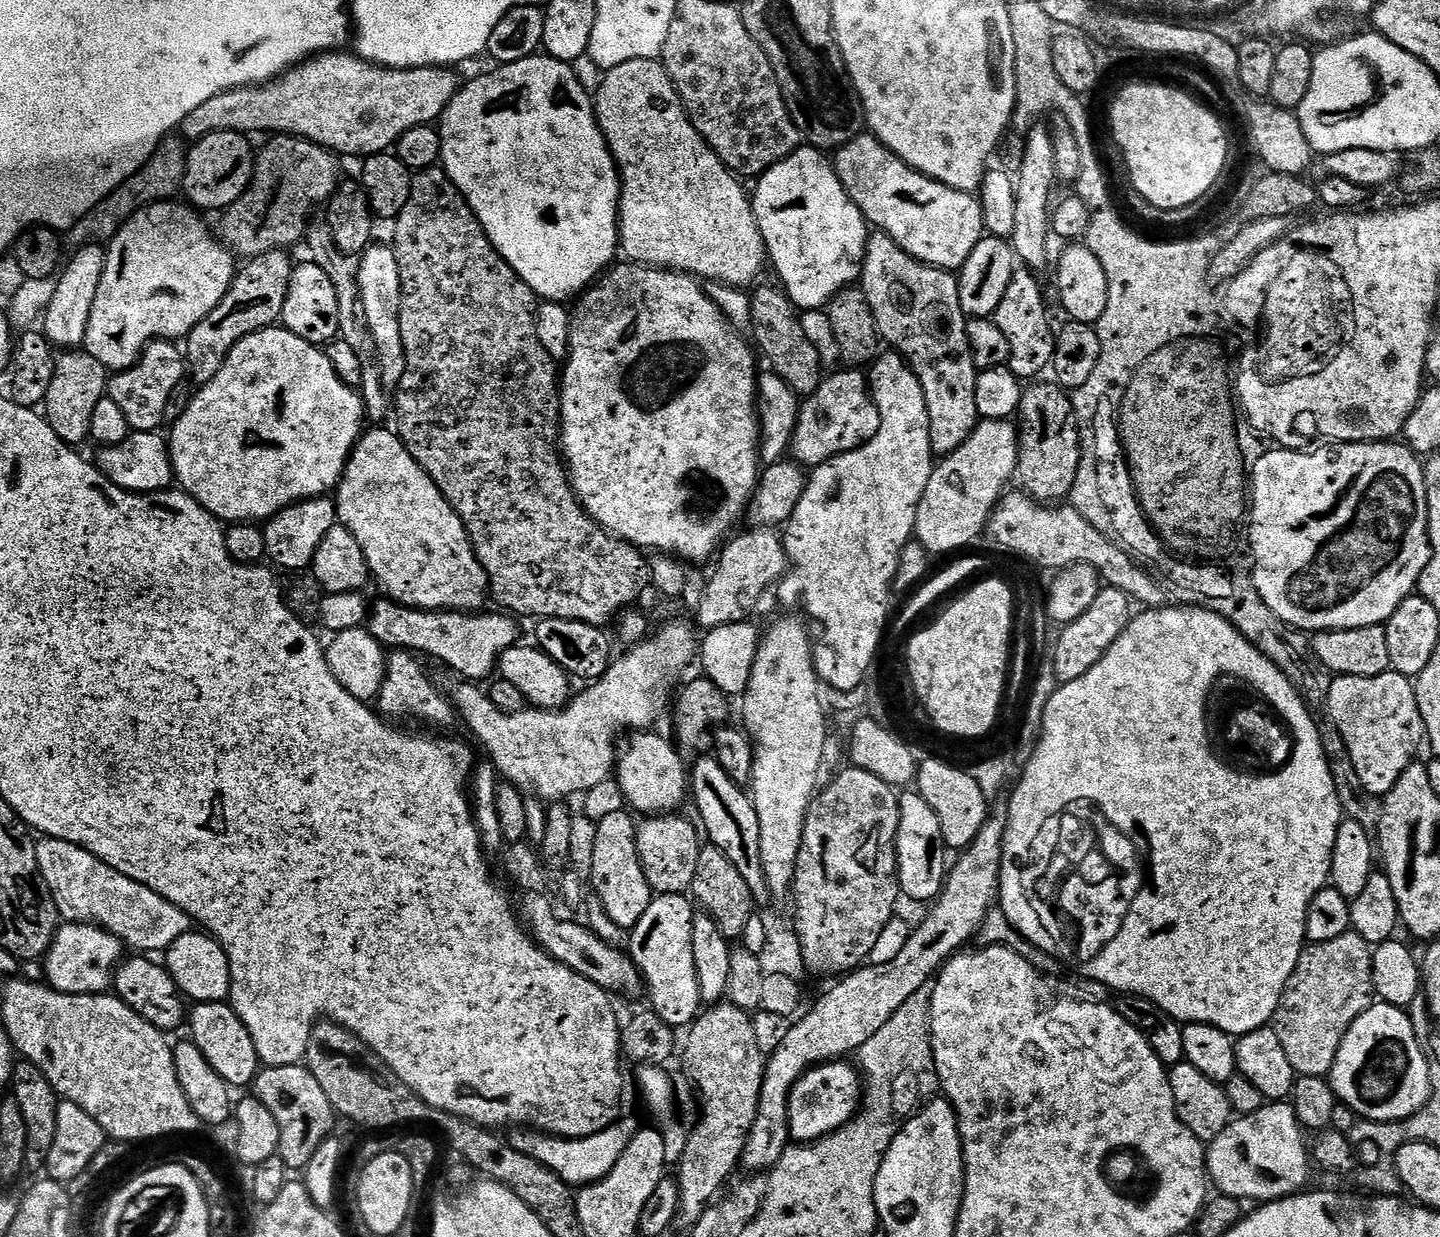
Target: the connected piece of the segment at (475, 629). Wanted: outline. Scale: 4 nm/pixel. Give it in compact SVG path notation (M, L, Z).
M383 598L384 600L380 600L377 602L376 605L372 604L371 607L367 609L367 619L366 619L366 627L368 633L374 637L380 645L382 645L385 649L388 650L407 650L413 654L421 654L420 652L425 652L428 656L433 656L436 660L441 660L442 663L445 664L448 668L453 668L456 672L461 672L463 679L468 682L484 682L480 680L484 680L487 678L491 672L495 673L497 671L499 662L500 662L500 655L507 648L515 648L517 647L518 640L516 640L516 624L517 621L513 619L511 615L508 614L500 614L504 616L480 616L484 614L469 614L466 612L454 612L451 610L445 610L443 612L426 612L423 608L408 608L405 604L398 604L395 600L391 598Z

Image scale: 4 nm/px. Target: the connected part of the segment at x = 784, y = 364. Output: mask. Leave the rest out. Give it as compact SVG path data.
M779 287L760 288L751 293L752 326L751 335L756 335L754 344L766 359L772 363L771 371L780 376L786 386L800 398L813 396L822 379L822 365L818 350L814 350L805 325L791 300Z

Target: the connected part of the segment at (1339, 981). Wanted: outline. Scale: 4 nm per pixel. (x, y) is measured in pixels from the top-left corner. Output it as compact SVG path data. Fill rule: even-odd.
M1349 930L1326 943L1309 943L1305 945L1299 956L1298 965L1292 979L1314 980L1314 990L1318 1002L1312 1002L1312 996L1298 992L1298 1008L1294 1014L1296 1040L1290 1044L1288 1058L1299 1077L1327 1077L1341 1048L1342 1038L1348 1033L1349 1026L1376 1002L1375 988L1372 982L1371 943L1368 943L1359 933Z

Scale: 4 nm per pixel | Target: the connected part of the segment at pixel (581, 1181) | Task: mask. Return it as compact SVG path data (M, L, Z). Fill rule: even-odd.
M623 1118L613 1121L610 1127L606 1127L598 1134L587 1136L585 1139L566 1139L564 1137L551 1136L548 1133L538 1132L535 1129L516 1128L513 1129L507 1137L507 1143L518 1151L518 1153L526 1154L527 1157L534 1158L535 1161L543 1165L544 1168L550 1169L558 1178L562 1178L562 1182L569 1186L585 1186L597 1183L602 1179L606 1179L607 1175L618 1160L625 1153L627 1146L636 1136L640 1129L640 1122L634 1118Z

